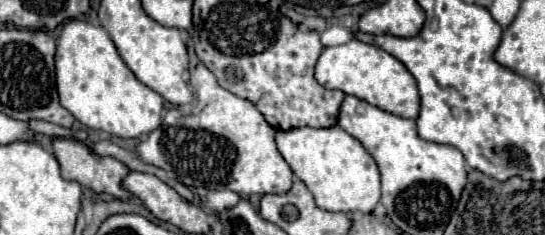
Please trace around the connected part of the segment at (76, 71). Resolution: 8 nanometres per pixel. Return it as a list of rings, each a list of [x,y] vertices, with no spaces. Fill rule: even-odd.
[[[71,19],[63,25],[57,39],[55,81],[61,105],[89,129],[133,139],[161,125],[163,97],[133,75],[101,25],[79,19]]]

